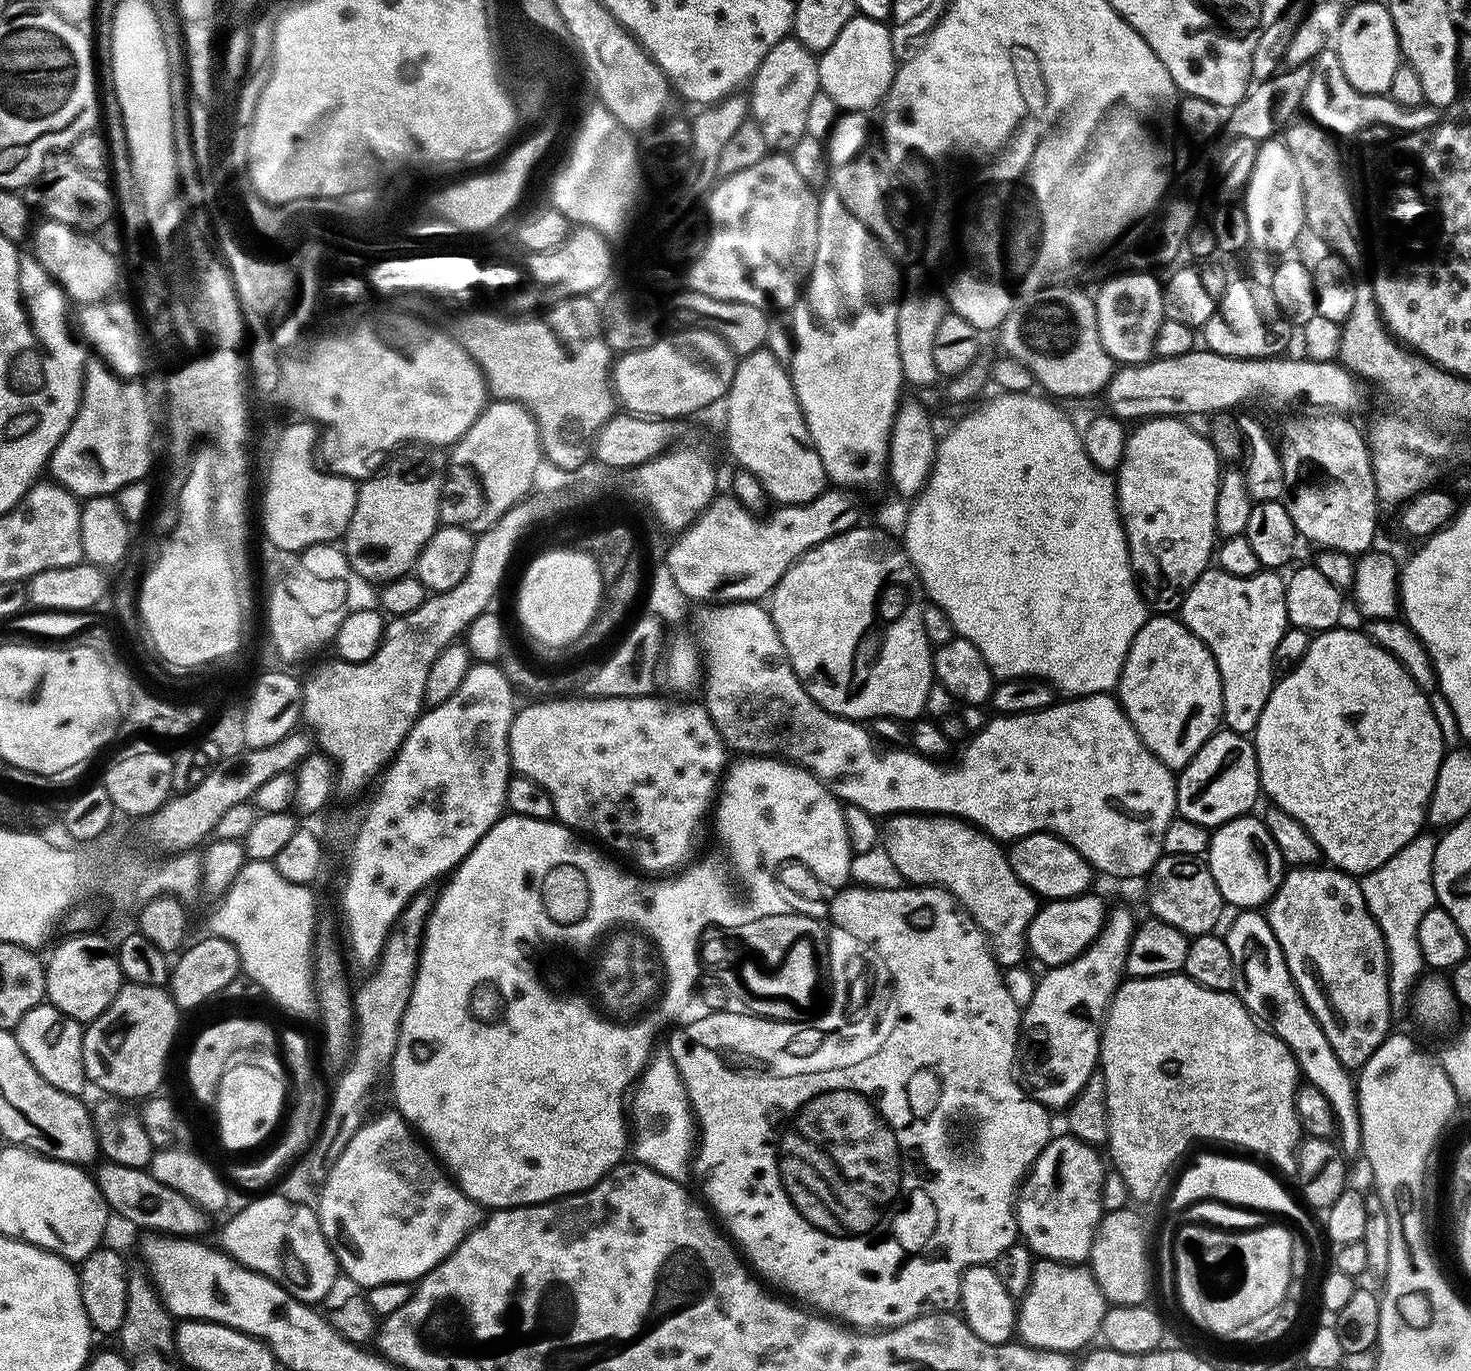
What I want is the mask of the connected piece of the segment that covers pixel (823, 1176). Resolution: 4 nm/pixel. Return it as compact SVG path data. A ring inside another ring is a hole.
M901 886L896 889L851 887L844 892L847 919L852 922L868 920L867 927L884 938L900 936L893 944L887 945L886 959L890 962L894 982L900 983L898 1007L902 1010L902 1022L899 1026L868 1024L868 1030L878 1032L866 1034L872 1038L858 1038L858 1056L866 1061L866 1066L848 1068L848 1072L831 1072L828 1076L792 1076L792 1080L747 1079L726 1071L715 1055L695 1042L680 1044L680 1040L666 1040L666 1044L671 1056L680 1056L680 1060L684 1060L682 1076L688 1076L684 1089L692 1088L690 1096L696 1096L696 1107L692 1112L698 1121L700 1164L708 1171L704 1176L707 1207L724 1219L723 1227L727 1235L747 1257L751 1267L765 1281L768 1279L782 1291L789 1292L784 1293L789 1297L797 1296L792 1298L813 1304L808 1306L825 1317L835 1318L856 1330L887 1330L901 1328L919 1316L955 1309L960 1302L960 1278L964 1270L974 1264L991 1265L1007 1248L1017 1243L1014 1197L1033 1160L1050 1141L1050 1133L1047 1132L1050 1112L1029 1093L1028 1097L1023 1086L1016 1081L1016 1039L1022 1036L1021 1009L1010 998L1010 990L1006 990L1004 972L996 963L984 932L960 907L949 889L939 886ZM908 1104L916 1111L913 1124L908 1124ZM887 1127L896 1128L900 1135L901 1152L892 1148L888 1141Z

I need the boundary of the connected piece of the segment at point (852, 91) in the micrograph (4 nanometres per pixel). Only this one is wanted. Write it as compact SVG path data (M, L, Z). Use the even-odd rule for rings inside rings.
M855 15L842 26L842 34L818 56L820 91L834 98L841 113L867 113L883 101L898 67L898 55L892 48L891 30L883 20Z

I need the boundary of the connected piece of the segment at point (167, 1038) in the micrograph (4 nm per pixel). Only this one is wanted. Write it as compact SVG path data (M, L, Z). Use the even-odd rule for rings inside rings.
M125 983L118 990L114 1002L98 1018L90 1021L84 1028L82 1042L82 1062L87 1083L101 1088L101 1093L136 1102L139 1096L148 1098L157 1091L164 1080L164 1067L168 1064L168 1051L176 1040L180 1028L181 1009L177 1008L171 991L167 987L138 986Z

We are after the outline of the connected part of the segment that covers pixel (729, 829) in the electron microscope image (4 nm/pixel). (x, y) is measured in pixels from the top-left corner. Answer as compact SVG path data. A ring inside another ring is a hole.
M752 758L749 764L736 768L732 773L727 773L722 784L722 795L718 800L716 824L720 827L720 836L724 839L723 847L729 856L738 862L750 859L748 852L767 854L772 850L786 850L788 860L801 860L799 863L805 868L811 868L812 873L820 879L821 885L836 884L840 876L851 877L852 874L852 844L848 841L848 827L846 822L838 817L842 808L837 803L838 797L833 794L831 787L820 777L808 771L803 766L792 762L779 764L776 758ZM820 852L836 852L836 860L824 860Z

